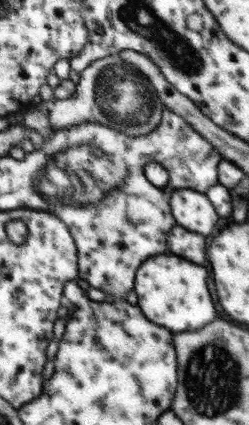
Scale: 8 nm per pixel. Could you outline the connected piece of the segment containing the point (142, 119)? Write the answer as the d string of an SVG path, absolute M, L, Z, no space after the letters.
M118 53L91 62L79 75L72 97L49 105L48 118L53 130L94 121L135 137L147 135L158 126L165 105L149 78Z

